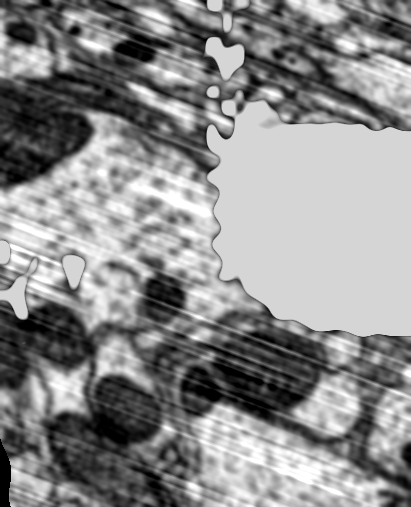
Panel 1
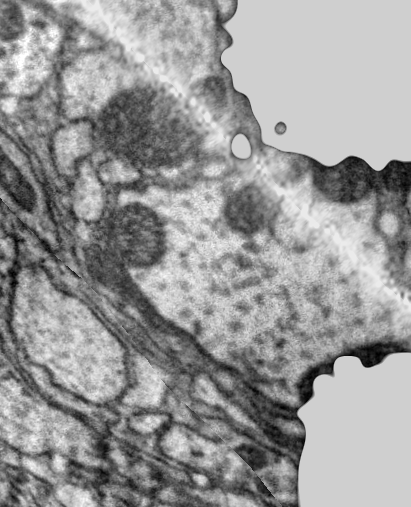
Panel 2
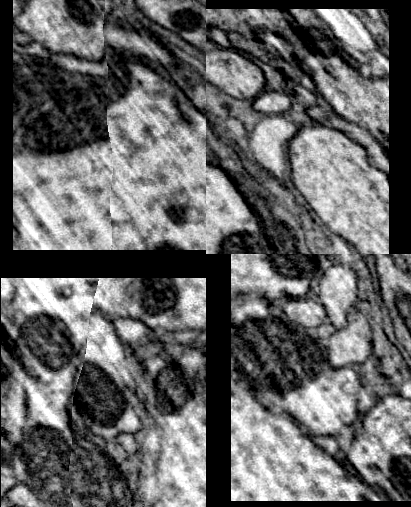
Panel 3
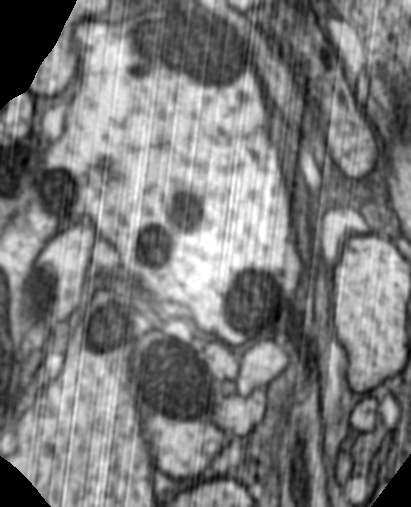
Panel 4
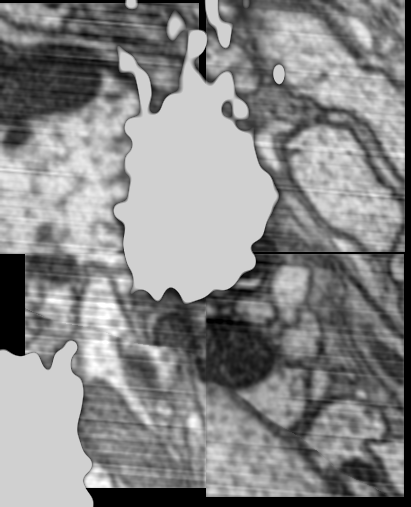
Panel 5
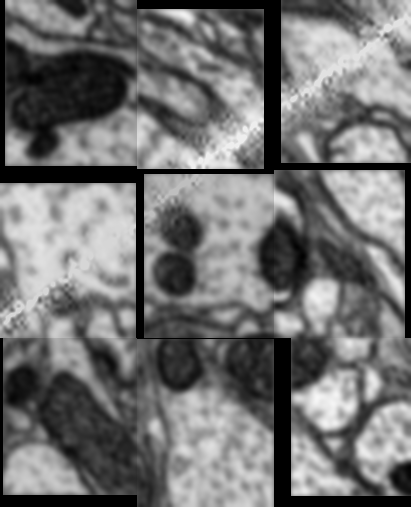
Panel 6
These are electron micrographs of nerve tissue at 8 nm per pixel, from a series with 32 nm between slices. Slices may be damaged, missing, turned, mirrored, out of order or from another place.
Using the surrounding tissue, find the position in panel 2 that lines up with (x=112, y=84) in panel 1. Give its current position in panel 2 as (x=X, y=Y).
(x=272, y=428)

